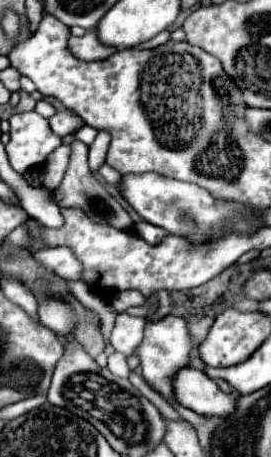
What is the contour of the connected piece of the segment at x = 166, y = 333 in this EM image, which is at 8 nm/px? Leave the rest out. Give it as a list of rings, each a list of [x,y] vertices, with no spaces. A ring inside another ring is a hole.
[[[166,315],[162,319],[158,319],[158,321],[148,319],[146,327],[144,327],[144,339],[134,351],[134,355],[140,359],[140,365],[142,365],[142,377],[152,387],[156,387],[162,395],[174,397],[172,389],[170,389],[170,377],[180,367],[188,365],[190,347],[192,347],[192,343],[190,343],[190,337],[188,337],[188,325],[186,325],[186,321],[182,317]]]

